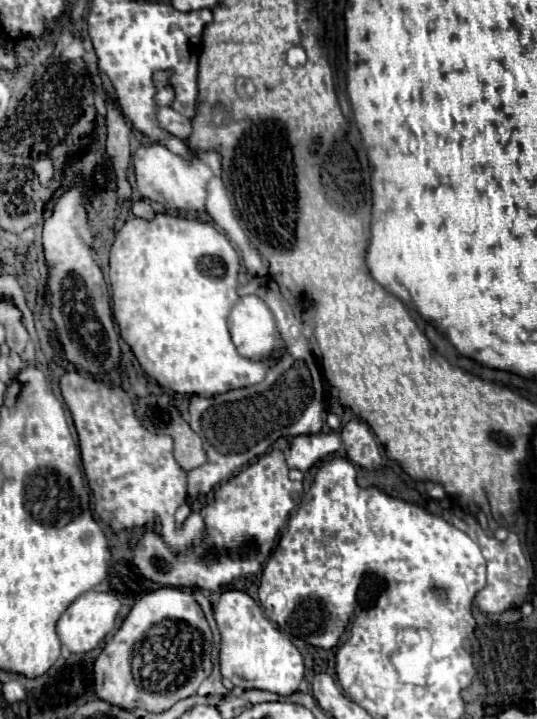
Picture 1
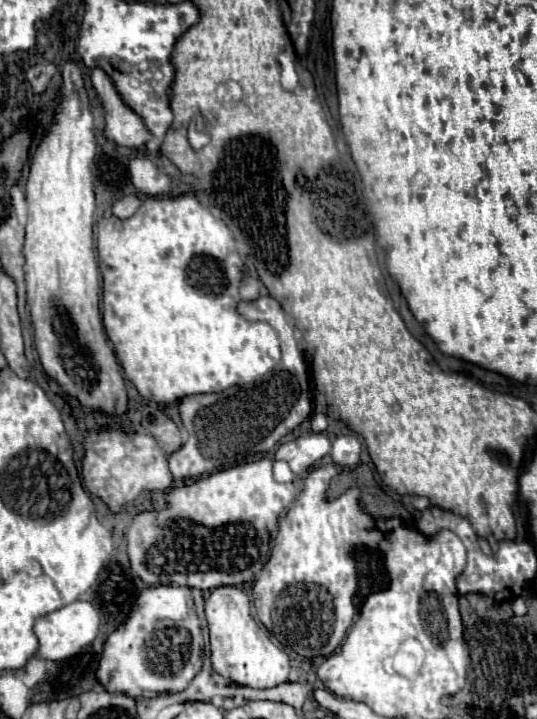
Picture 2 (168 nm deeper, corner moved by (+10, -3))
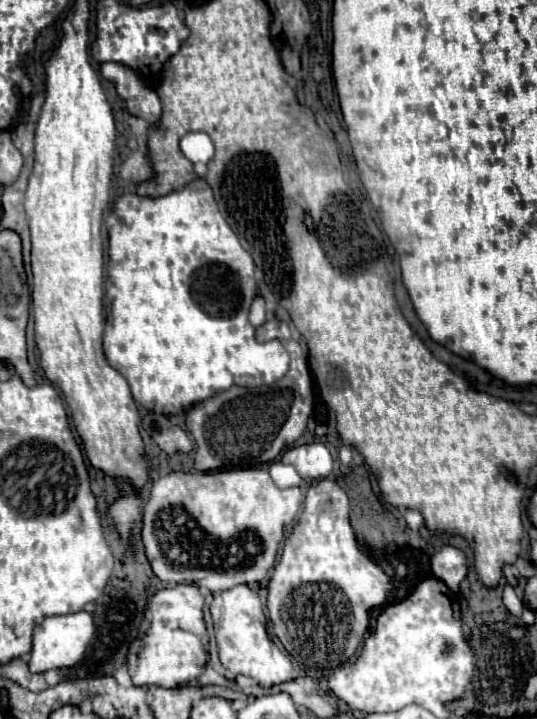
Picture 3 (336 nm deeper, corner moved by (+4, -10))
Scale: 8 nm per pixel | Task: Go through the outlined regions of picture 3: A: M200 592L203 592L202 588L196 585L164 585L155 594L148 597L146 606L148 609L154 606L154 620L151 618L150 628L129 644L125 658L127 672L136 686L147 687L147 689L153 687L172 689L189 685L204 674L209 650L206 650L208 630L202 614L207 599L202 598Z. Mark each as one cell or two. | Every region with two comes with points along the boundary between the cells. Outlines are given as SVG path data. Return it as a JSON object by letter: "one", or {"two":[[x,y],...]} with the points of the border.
{"A":"one"}

